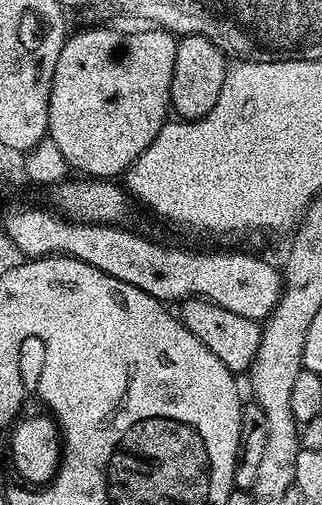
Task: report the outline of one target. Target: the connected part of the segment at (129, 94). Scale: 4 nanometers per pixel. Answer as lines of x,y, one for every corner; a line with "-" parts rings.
91,27
74,35
72,32
59,53
59,61
55,61
48,138
59,147
59,153
63,153
74,172
90,179
116,180
124,176
147,145
155,141
171,115
169,90
175,69
177,39
173,32
160,29
124,30

